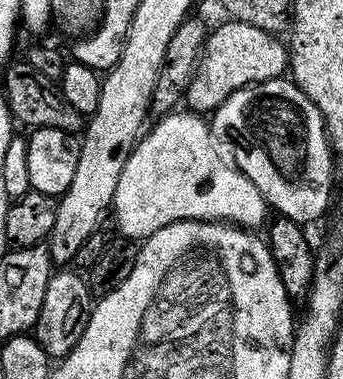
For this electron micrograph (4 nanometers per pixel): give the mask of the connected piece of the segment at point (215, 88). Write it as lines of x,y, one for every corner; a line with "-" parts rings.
228,18
225,21
225,24
209,31
196,73
192,75
188,87
186,104
196,114
215,112
218,106
222,106
222,102
226,102
226,98
230,98
230,94
234,94
234,90
261,84
264,80
281,79
290,64
285,41
279,35
258,26
250,26
241,20

